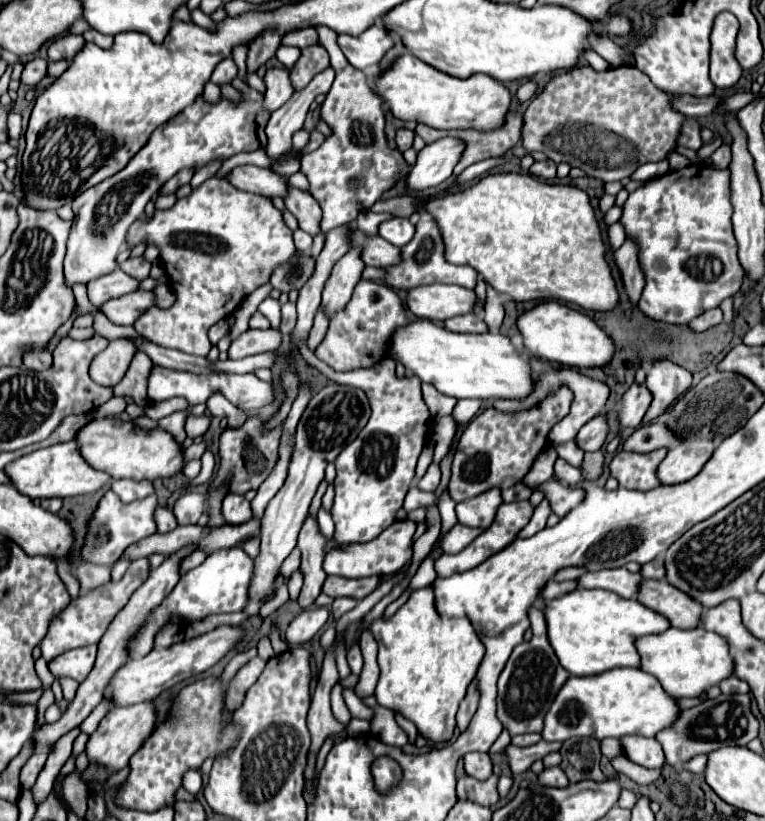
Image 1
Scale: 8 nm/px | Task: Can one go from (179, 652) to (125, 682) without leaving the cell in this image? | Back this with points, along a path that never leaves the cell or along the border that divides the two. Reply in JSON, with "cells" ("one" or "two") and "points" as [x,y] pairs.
{"cells":"one","points":[[175,665],[135,687]]}

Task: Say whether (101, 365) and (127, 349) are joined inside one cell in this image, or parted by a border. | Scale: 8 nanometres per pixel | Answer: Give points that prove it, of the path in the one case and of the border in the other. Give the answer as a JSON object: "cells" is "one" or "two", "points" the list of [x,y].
{"cells":"one","points":[[113,354]]}

